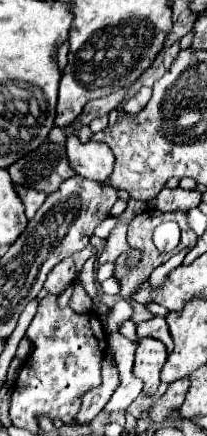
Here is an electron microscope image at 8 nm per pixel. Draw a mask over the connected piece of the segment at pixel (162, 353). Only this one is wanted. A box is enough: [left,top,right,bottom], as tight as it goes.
[133,337,167,395]

